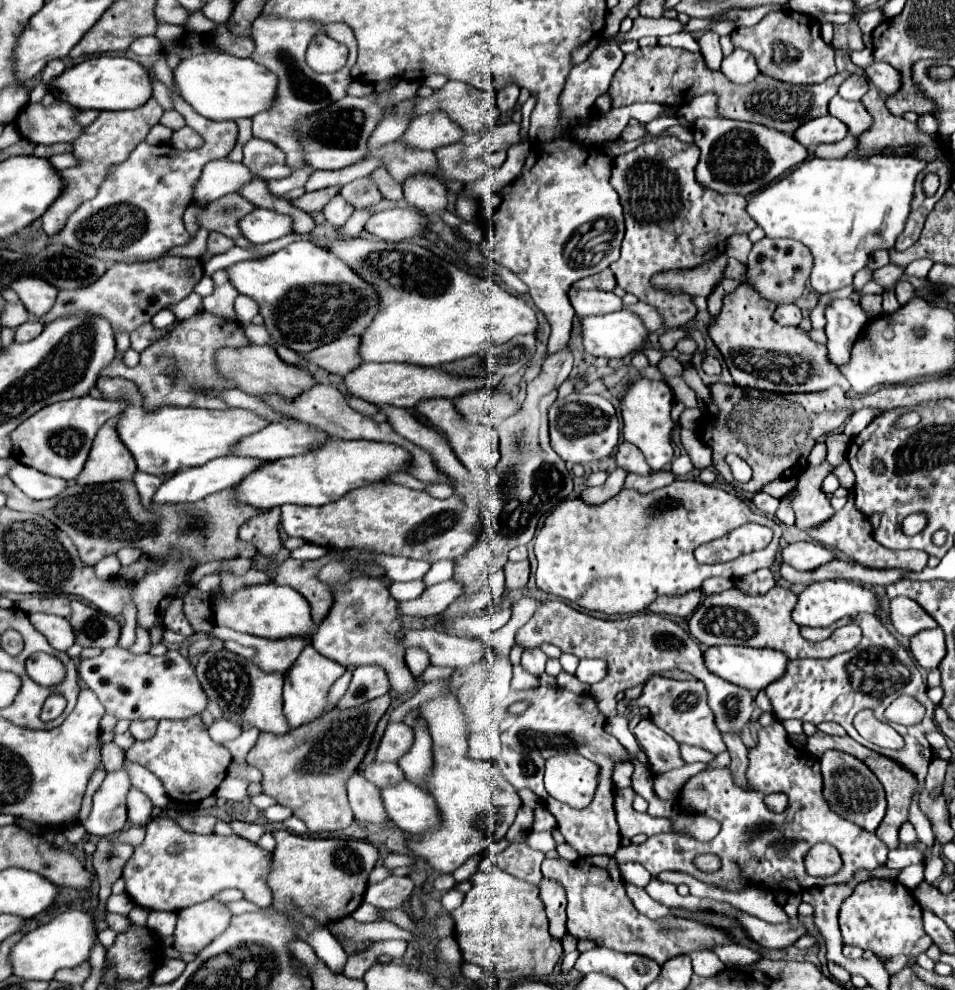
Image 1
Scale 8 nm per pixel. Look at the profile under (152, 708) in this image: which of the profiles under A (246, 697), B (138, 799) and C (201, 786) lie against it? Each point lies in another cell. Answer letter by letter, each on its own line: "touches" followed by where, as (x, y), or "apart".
A: touches (199, 682)
B: apart
C: touches (179, 718)

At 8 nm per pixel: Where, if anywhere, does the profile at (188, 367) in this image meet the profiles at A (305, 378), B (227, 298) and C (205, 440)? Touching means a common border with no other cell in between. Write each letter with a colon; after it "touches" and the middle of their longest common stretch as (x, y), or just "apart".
A: touches (214, 359)
B: touches (219, 316)
C: touches (163, 406)

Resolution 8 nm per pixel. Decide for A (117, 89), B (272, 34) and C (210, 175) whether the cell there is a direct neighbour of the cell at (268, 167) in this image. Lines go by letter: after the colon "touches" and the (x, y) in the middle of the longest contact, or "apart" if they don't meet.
A: apart
B: touches (277, 147)
C: touches (249, 168)

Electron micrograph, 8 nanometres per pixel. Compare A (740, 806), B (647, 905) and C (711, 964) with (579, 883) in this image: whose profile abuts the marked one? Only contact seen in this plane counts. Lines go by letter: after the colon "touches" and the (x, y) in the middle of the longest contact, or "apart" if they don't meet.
A: touches (615, 862)
B: touches (637, 910)
C: touches (700, 950)

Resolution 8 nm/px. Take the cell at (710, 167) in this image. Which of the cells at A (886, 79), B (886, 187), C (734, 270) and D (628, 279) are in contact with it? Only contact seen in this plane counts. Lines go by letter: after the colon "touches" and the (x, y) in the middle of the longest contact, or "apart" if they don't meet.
A: apart
B: touches (779, 178)
C: apart
D: touches (709, 187)

